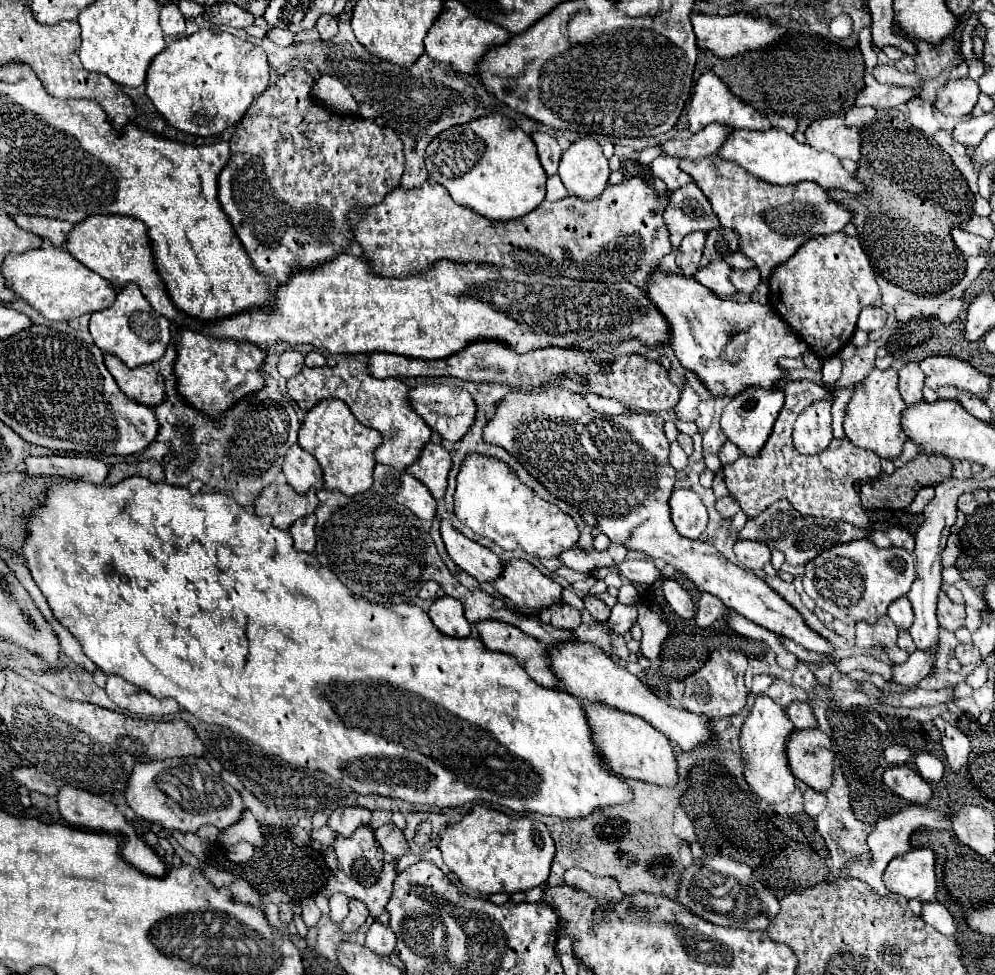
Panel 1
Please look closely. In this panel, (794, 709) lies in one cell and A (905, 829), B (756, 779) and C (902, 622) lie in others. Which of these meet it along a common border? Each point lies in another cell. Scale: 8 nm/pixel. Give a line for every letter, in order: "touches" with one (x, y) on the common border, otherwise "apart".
A: apart
B: touches (790, 719)
C: apart

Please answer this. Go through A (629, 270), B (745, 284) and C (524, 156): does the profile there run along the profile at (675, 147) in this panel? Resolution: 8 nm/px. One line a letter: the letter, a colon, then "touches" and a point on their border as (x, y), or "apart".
A: apart
B: apart
C: apart

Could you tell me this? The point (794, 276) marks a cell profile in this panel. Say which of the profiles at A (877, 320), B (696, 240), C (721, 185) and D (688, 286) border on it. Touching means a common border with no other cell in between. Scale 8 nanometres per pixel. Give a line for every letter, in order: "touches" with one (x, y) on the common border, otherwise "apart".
A: touches (862, 309)
B: apart
C: touches (802, 245)
D: touches (781, 318)

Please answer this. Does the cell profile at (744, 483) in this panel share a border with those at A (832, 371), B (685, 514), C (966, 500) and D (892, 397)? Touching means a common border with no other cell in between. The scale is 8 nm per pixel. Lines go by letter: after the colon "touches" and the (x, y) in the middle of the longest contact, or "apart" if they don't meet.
A: touches (827, 391)
B: apart
C: apart
D: touches (862, 447)

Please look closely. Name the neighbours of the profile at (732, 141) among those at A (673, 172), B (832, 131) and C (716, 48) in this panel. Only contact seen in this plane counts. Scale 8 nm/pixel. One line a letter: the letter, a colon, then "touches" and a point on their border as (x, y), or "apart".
A: apart
B: touches (823, 150)
C: apart

